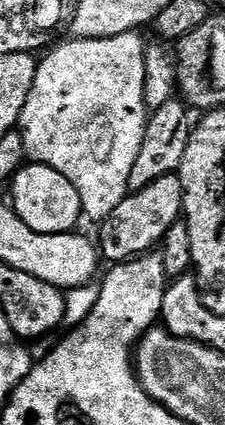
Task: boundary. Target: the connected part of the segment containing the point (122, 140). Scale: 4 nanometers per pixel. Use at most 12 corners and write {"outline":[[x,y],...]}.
{"outline":[[72,37],[36,64],[27,158],[107,220],[150,112],[146,43]]}

